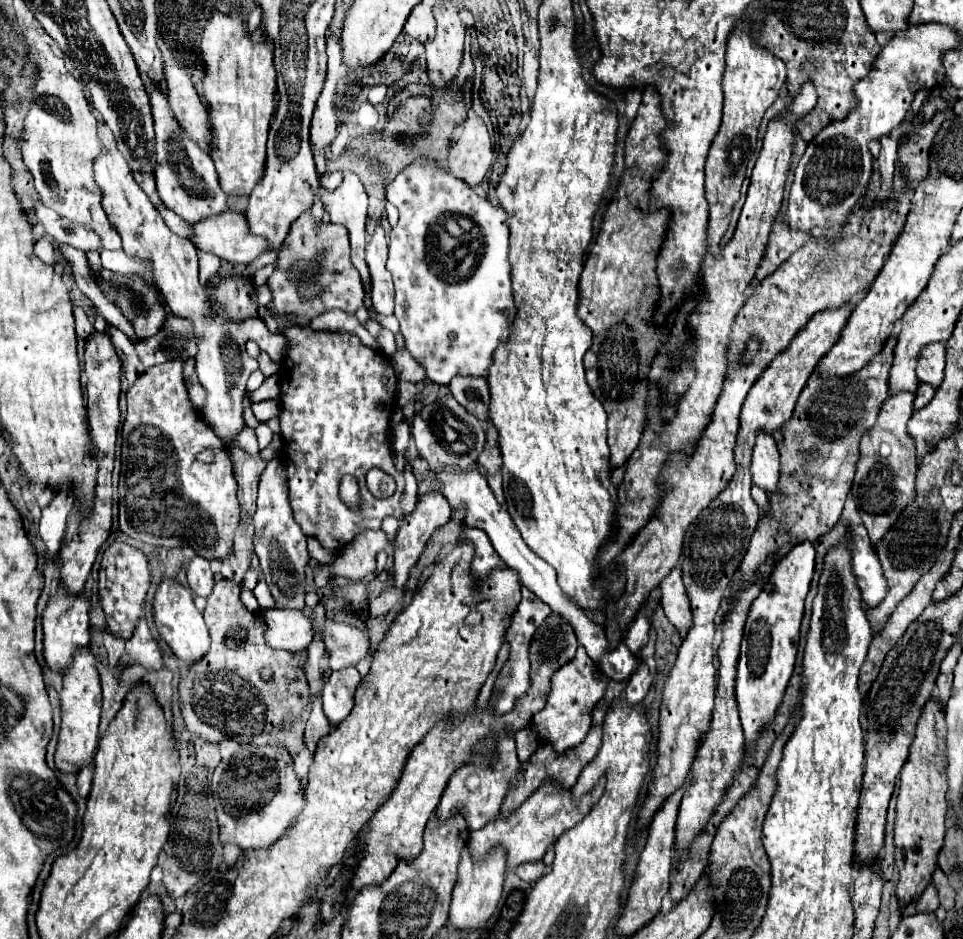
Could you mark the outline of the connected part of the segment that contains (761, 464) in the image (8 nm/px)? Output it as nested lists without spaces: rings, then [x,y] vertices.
[[[760,436],[760,440],[756,440],[750,472],[752,472],[752,482],[758,488],[762,488],[768,496],[778,492],[780,456],[772,436]]]

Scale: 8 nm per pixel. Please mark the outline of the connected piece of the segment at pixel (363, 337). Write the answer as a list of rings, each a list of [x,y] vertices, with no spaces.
[[[324,312],[324,314],[320,314],[320,318],[312,320],[312,330],[316,330],[316,332],[328,330],[328,332],[356,334],[362,344],[366,344],[366,346],[370,346],[374,350],[380,350],[380,344],[376,342],[376,338],[358,322],[358,318],[348,316],[344,312]]]

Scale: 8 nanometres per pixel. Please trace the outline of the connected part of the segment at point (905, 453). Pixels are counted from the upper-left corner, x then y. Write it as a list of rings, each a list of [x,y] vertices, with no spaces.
[[[898,392],[884,400],[876,424],[864,432],[860,442],[860,462],[852,484],[852,496],[868,530],[872,544],[896,522],[900,512],[916,498],[916,444],[908,434],[908,420],[912,416],[912,402],[916,392]]]

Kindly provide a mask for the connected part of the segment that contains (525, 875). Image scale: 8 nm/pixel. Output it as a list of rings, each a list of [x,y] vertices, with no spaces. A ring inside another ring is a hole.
[[[524,864],[520,870],[516,870],[518,872],[518,876],[522,878],[522,880],[526,880],[526,882],[530,882],[530,884],[534,884],[540,876],[544,876],[544,874],[548,874],[548,866],[546,864]]]

